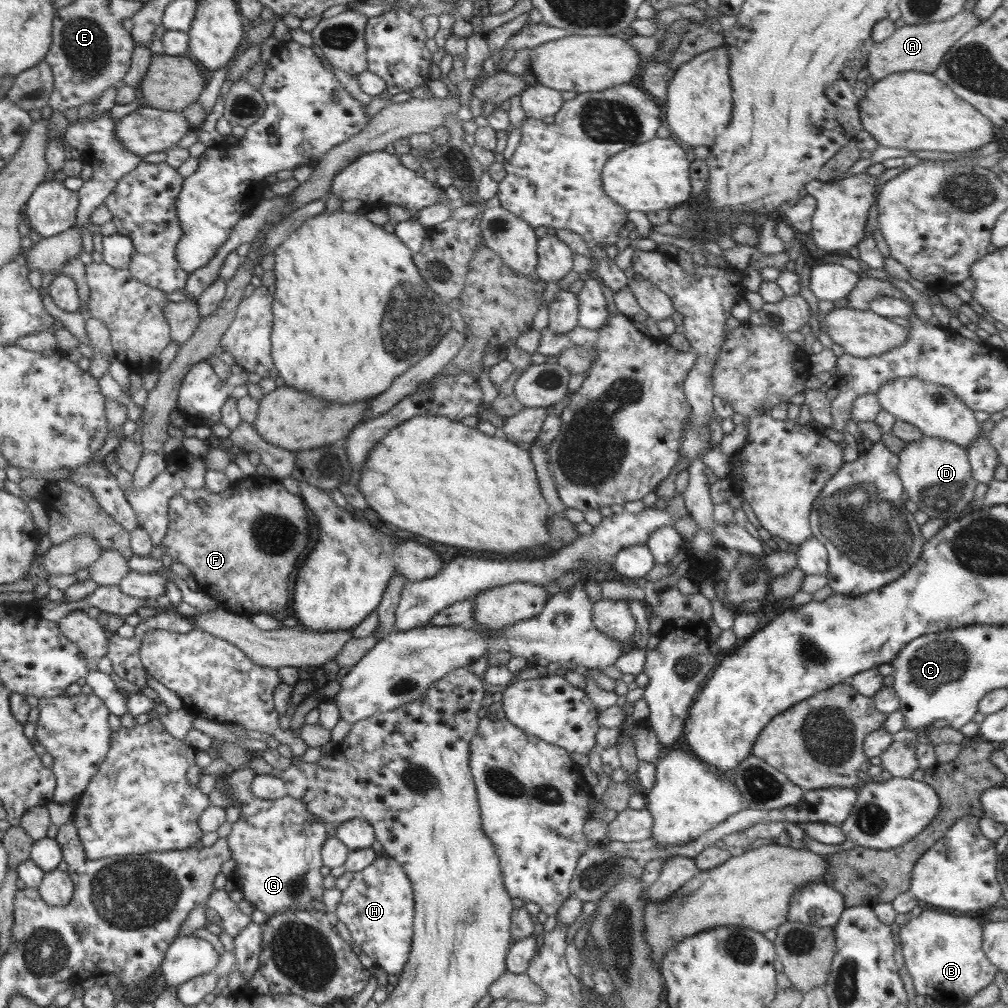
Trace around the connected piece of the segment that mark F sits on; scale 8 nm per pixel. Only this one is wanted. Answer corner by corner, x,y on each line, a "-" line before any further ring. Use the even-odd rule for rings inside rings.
256,473
230,483
230,490
233,491
230,498
222,498
219,493
211,492
205,487
199,490
180,490
170,500
168,533
162,539
160,547
172,560
185,564
197,580
200,590
218,602
221,608
240,616
282,611
288,604
290,572
296,568
296,558
304,554
310,542
306,505
299,495
285,490
280,480
-
198,499
205,501
210,508
202,512
197,507

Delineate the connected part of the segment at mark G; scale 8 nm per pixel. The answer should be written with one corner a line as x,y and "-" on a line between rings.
249,766
225,774
214,774
217,784
232,797
234,805
240,807
239,819
232,823
231,833
226,837
232,858
236,862
234,873
230,876
242,892
244,900
248,900
256,910
262,910
270,916
283,911
310,909
312,902
322,901
324,894
323,877
320,868
323,866
321,848
328,838
326,824
315,814
308,812
304,802
286,795
276,800
256,798
250,790
250,783
255,772

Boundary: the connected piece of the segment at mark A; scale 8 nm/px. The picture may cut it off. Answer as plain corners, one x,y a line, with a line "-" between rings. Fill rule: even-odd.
964,9
946,21
904,25
896,29
886,41
878,43
875,52
870,54
867,62
869,76
878,82
888,74
910,70
934,75
946,52
978,24
980,21
977,20
977,15
973,14
973,10

